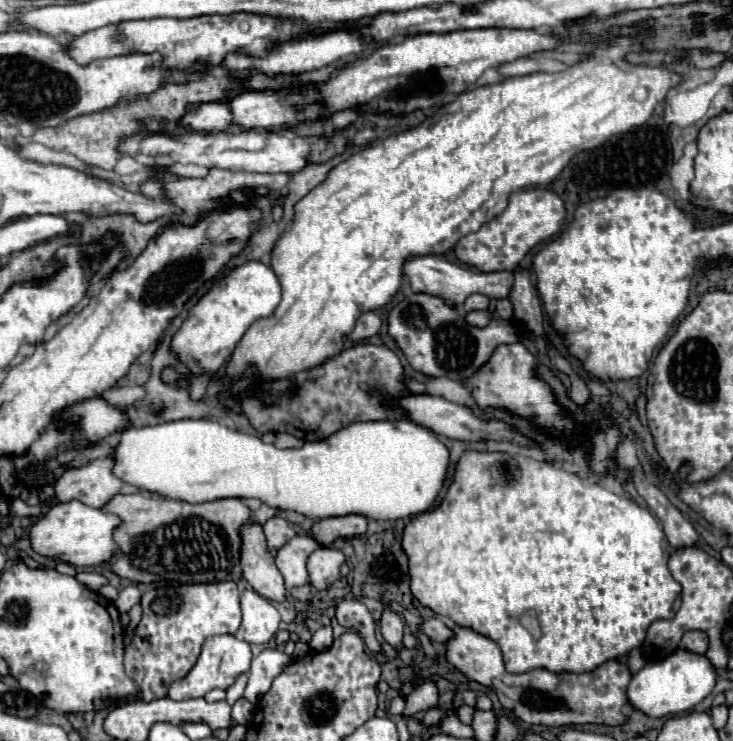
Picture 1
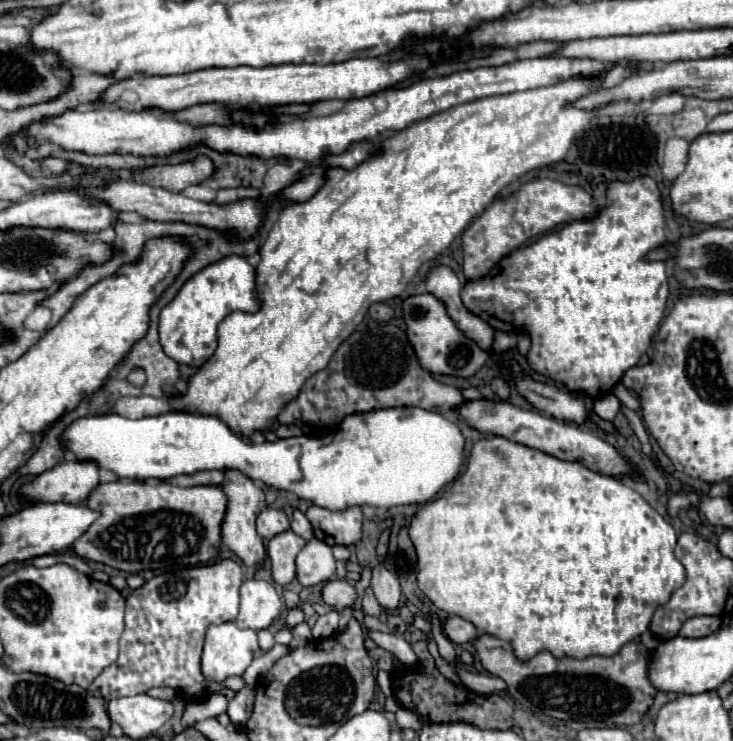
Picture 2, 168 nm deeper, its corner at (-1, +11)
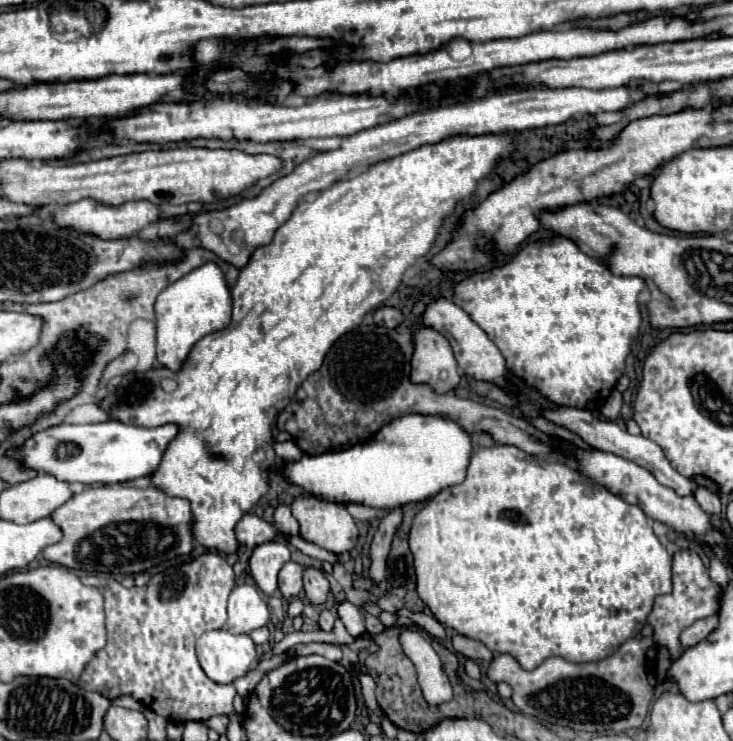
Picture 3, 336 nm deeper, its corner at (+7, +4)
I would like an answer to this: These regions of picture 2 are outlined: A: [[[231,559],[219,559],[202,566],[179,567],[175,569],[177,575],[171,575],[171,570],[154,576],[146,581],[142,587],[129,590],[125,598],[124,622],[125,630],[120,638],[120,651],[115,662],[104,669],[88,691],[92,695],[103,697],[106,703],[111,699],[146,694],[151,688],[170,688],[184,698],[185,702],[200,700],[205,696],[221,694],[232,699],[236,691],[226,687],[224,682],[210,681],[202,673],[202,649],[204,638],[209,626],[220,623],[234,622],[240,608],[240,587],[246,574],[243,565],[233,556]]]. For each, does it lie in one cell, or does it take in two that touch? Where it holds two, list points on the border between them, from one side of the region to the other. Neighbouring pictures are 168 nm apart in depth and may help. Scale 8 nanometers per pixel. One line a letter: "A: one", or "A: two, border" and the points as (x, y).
A: one

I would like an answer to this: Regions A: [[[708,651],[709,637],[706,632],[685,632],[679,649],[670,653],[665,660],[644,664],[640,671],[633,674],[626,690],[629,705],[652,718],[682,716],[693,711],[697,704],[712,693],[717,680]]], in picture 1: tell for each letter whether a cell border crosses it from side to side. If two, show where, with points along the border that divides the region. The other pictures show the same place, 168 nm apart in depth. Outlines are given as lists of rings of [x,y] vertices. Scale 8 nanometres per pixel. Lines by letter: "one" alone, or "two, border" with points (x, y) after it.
A: two, border (679, 649), (686, 649), (698, 654), (707, 654)

